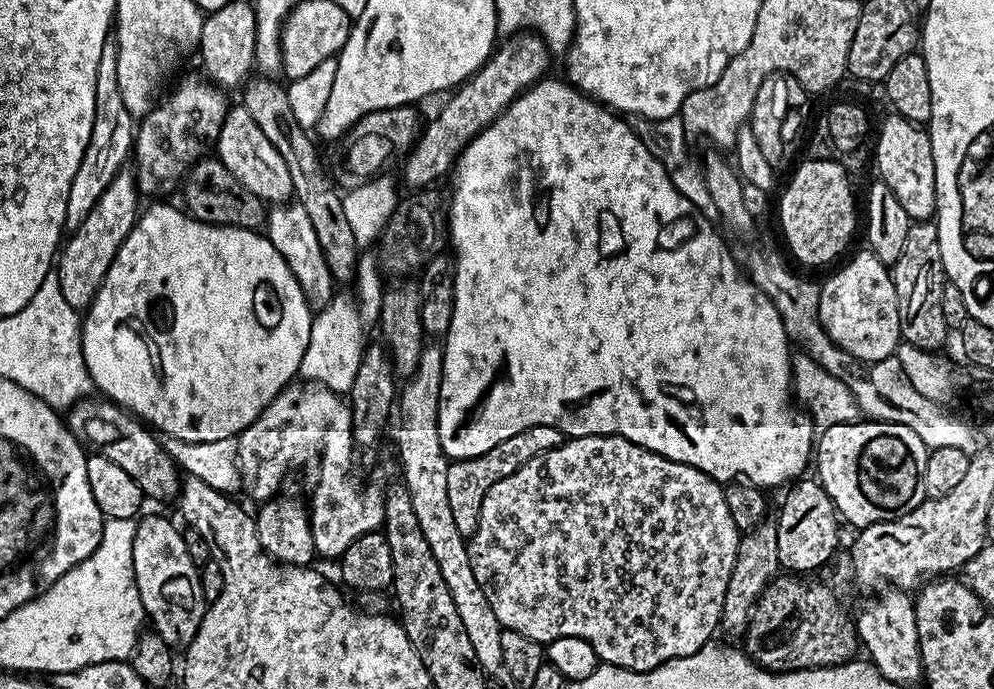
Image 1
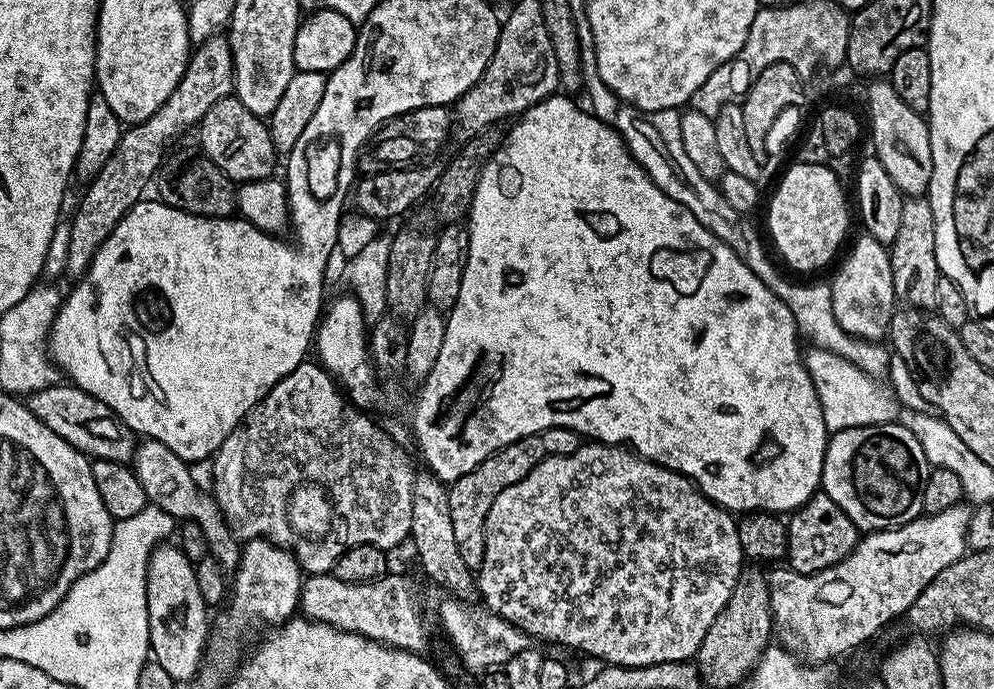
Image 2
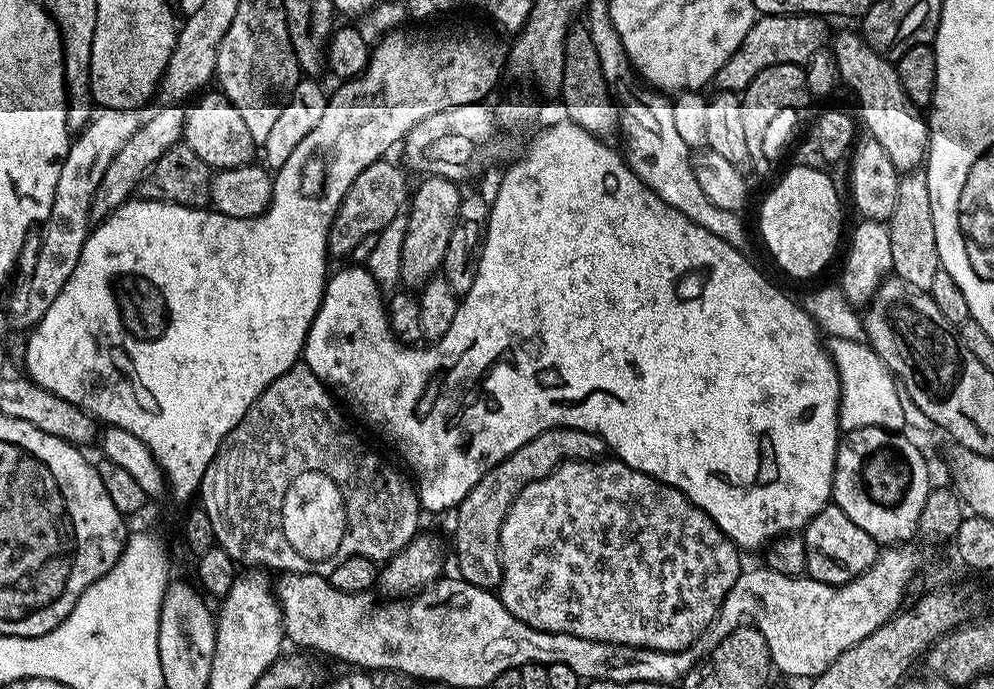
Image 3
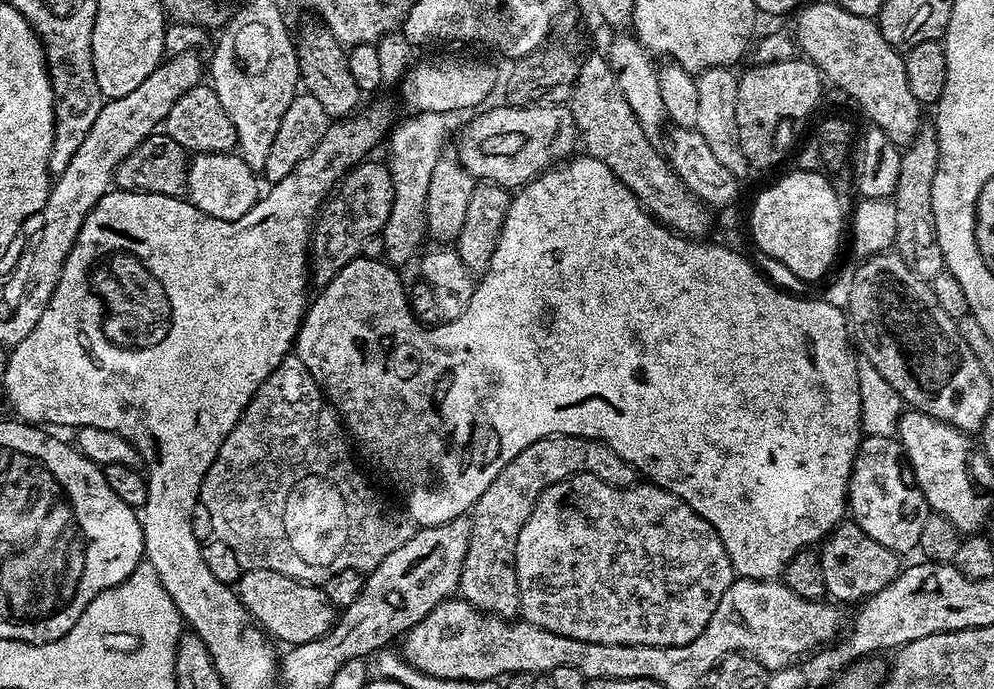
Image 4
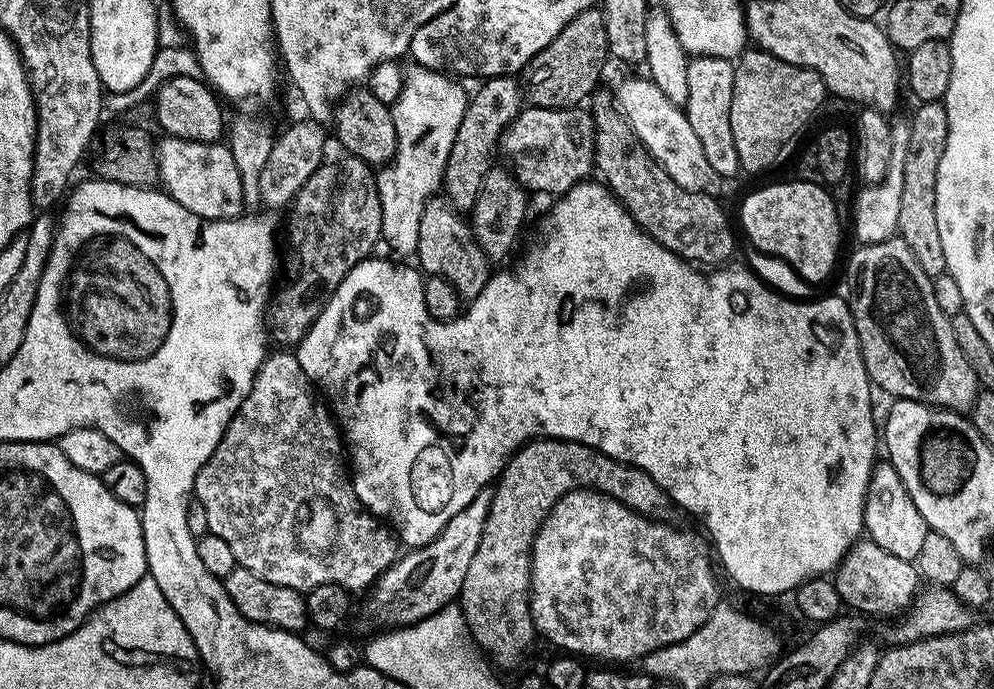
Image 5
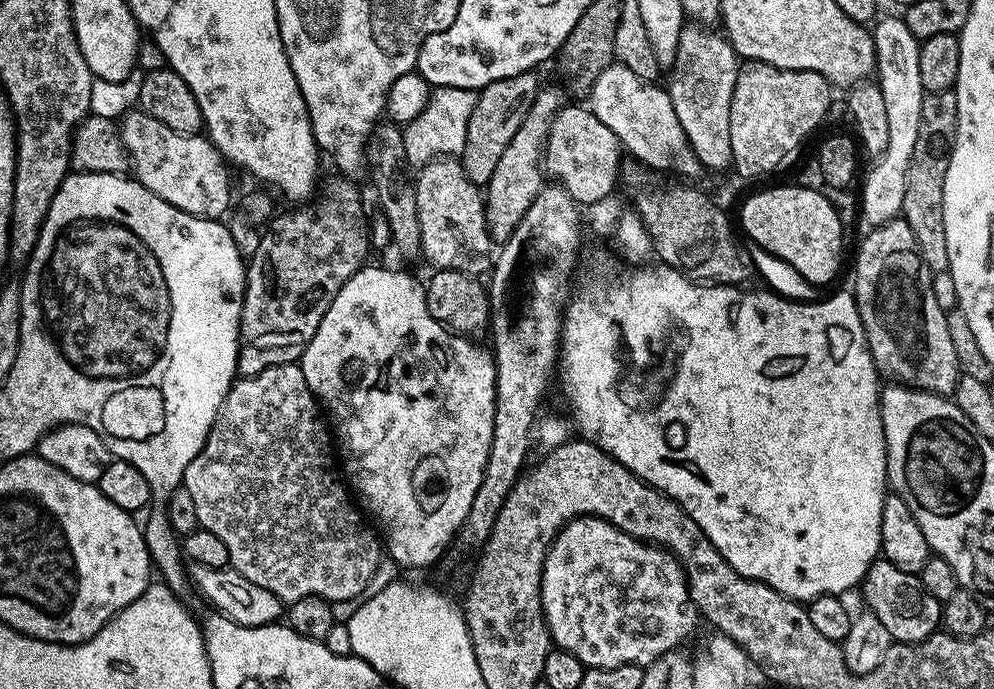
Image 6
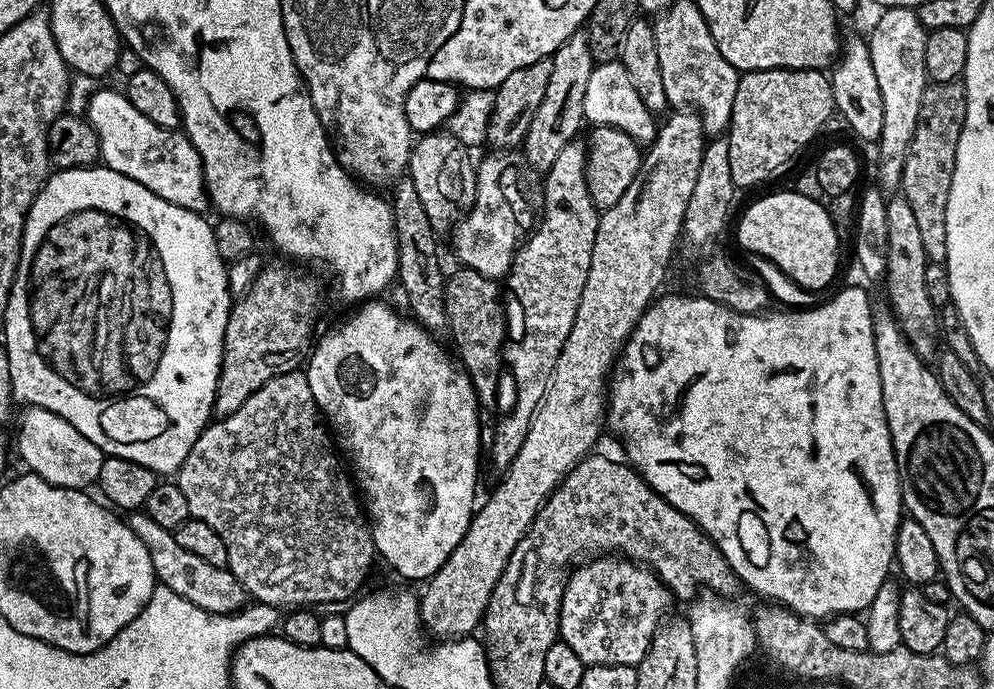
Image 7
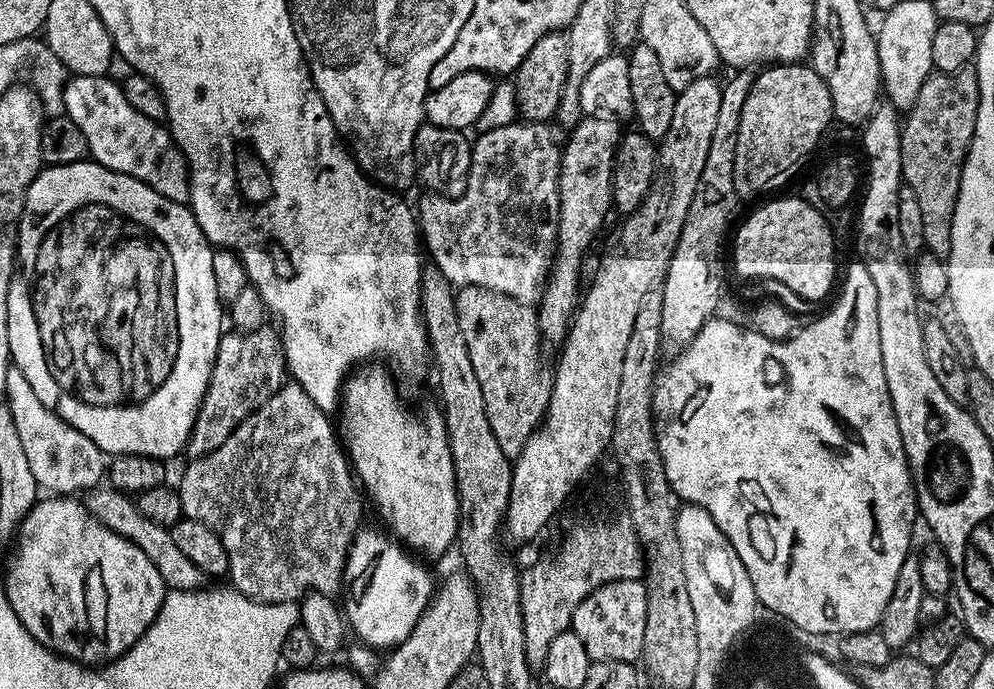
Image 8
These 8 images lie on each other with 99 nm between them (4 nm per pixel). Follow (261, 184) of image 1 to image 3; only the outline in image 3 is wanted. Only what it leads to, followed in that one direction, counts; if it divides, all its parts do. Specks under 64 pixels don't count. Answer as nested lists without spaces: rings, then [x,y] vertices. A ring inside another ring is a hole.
[[[219,90],[207,92],[193,99],[192,109],[190,107],[187,109],[184,118],[183,143],[188,144],[190,150],[194,150],[198,158],[202,158],[202,162],[206,162],[216,170],[237,168],[243,164],[253,163],[255,156],[252,155],[255,152],[257,155],[258,145],[254,138],[250,138],[250,130],[246,122],[242,122],[242,114],[238,114],[234,105],[225,100],[223,92]]]

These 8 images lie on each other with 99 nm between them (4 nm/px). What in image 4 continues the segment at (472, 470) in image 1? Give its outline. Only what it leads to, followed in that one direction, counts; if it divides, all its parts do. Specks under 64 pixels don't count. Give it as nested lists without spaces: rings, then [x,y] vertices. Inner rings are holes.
[[[583,434],[547,436],[526,446],[482,490],[482,498],[470,509],[472,529],[466,562],[462,562],[459,595],[469,600],[480,612],[501,616],[509,622],[521,615],[518,574],[516,573],[516,546],[518,533],[526,526],[526,518],[534,510],[538,498],[550,486],[578,474],[594,474],[615,488],[630,488],[637,483],[638,473],[631,464],[618,458],[610,446],[600,440],[591,440]]]

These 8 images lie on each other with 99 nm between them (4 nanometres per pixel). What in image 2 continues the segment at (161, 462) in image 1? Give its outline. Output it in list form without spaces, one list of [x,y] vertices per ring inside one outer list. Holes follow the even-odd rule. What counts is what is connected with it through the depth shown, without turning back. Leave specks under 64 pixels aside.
[[[71,382],[52,384],[46,390],[31,393],[26,403],[38,422],[50,426],[50,430],[54,430],[58,438],[70,442],[70,446],[77,448],[82,456],[92,460],[128,464],[136,453],[138,437],[128,429],[126,422],[122,422],[114,414],[114,410],[106,406],[106,402],[94,398],[94,394],[86,394],[86,390],[77,388]]]

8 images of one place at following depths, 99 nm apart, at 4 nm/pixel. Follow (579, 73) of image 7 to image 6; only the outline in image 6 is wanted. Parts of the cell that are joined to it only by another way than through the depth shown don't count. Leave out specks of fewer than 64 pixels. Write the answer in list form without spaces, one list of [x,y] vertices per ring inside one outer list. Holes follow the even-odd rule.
[[[541,87],[526,118],[522,118],[522,126],[518,126],[514,138],[510,138],[510,146],[506,146],[502,159],[498,161],[494,174],[487,182],[484,202],[485,220],[488,223],[488,234],[497,245],[503,246],[512,237],[518,222],[522,222],[532,200],[546,183],[544,167],[550,126],[556,121],[557,114],[565,104],[562,89]]]

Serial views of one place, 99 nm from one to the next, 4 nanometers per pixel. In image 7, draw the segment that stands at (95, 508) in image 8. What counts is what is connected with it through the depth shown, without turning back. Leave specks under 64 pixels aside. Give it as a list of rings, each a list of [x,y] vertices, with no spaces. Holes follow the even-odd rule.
[[[137,510],[127,517],[130,530],[142,538],[142,546],[146,546],[146,554],[150,554],[150,562],[154,568],[157,581],[163,587],[174,590],[174,594],[179,594],[181,598],[186,598],[186,602],[194,602],[207,612],[230,616],[233,612],[239,612],[241,608],[249,603],[250,597],[242,582],[234,578],[234,574],[227,568],[210,566],[203,558],[197,558],[195,554],[190,554],[182,546],[178,546],[176,533],[158,526],[154,518],[150,518],[142,510]]]

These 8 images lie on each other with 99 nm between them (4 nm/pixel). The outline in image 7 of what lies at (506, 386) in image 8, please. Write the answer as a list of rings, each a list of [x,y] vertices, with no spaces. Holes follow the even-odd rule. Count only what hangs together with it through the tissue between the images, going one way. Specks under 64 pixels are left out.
[[[460,266],[457,269],[453,276],[451,273],[444,281],[444,301],[448,315],[447,331],[452,332],[452,340],[456,343],[455,355],[464,371],[468,373],[468,377],[472,379],[477,401],[481,405],[492,404],[500,392],[502,353],[506,343],[506,337],[504,337],[504,300],[500,297],[499,286],[496,285],[499,283],[493,277],[478,274],[478,270],[473,268]]]

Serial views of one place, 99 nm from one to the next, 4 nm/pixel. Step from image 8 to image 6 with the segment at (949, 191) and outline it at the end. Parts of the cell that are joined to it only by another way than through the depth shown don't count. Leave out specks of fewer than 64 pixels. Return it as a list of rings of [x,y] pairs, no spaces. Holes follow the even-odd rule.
[[[955,91],[930,92],[922,98],[922,122],[918,126],[918,142],[910,154],[910,170],[906,170],[906,198],[902,198],[902,218],[914,230],[920,257],[929,272],[947,272],[950,250],[946,250],[946,226],[942,218],[942,198],[946,170],[950,166],[952,145],[956,142],[958,102]]]

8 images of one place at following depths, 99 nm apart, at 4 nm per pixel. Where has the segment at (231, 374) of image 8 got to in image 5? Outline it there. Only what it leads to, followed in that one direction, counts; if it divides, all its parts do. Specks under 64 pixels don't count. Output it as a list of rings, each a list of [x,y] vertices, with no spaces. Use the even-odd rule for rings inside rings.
[[[341,155],[337,164],[325,162],[298,190],[290,205],[288,233],[282,240],[292,244],[296,256],[283,257],[284,285],[275,289],[266,309],[270,336],[280,346],[295,346],[322,314],[334,290],[358,266],[369,259],[382,230],[382,206],[373,165],[362,158]]]

